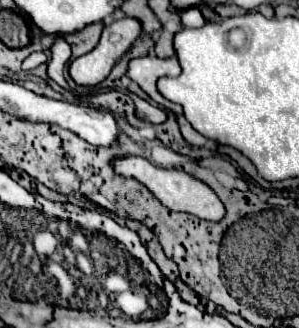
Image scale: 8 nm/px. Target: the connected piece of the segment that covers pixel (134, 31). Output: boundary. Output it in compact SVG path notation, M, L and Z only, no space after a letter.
M123 17L105 25L97 47L71 63L69 67L71 79L77 85L101 83L109 75L115 61L131 49L131 45L139 35L141 35L141 23L133 17Z

